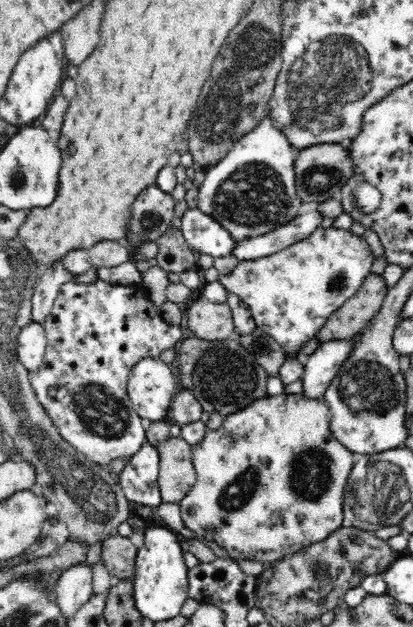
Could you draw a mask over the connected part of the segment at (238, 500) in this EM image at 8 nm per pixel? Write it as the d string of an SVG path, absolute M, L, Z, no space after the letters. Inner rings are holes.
M283 392L275 396L268 395L266 398L255 400L249 407L241 411L229 414L221 427L216 430L207 430L205 437L192 447L192 462L196 469L196 482L191 491L178 503L181 512L181 520L185 527L192 533L197 533L201 538L204 537L213 543L217 543L227 551L233 560L249 559L249 561L274 562L285 556L297 553L303 547L309 547L327 539L331 533L338 530L343 525L344 519L344 495L348 476L354 466L354 454L349 451L337 439L333 439L330 430L330 409L323 400L309 399L304 394L287 394Z

